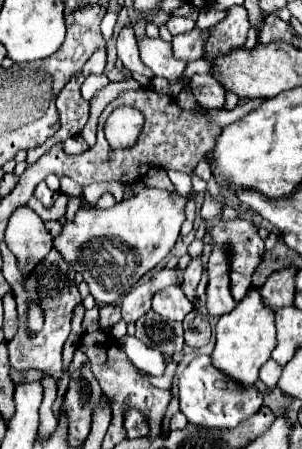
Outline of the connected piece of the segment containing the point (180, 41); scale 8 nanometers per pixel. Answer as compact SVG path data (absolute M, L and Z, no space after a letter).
M198 26L192 32L186 34L178 34L172 38L172 52L176 60L182 62L192 62L202 58L202 46L206 40L206 32L200 30Z

